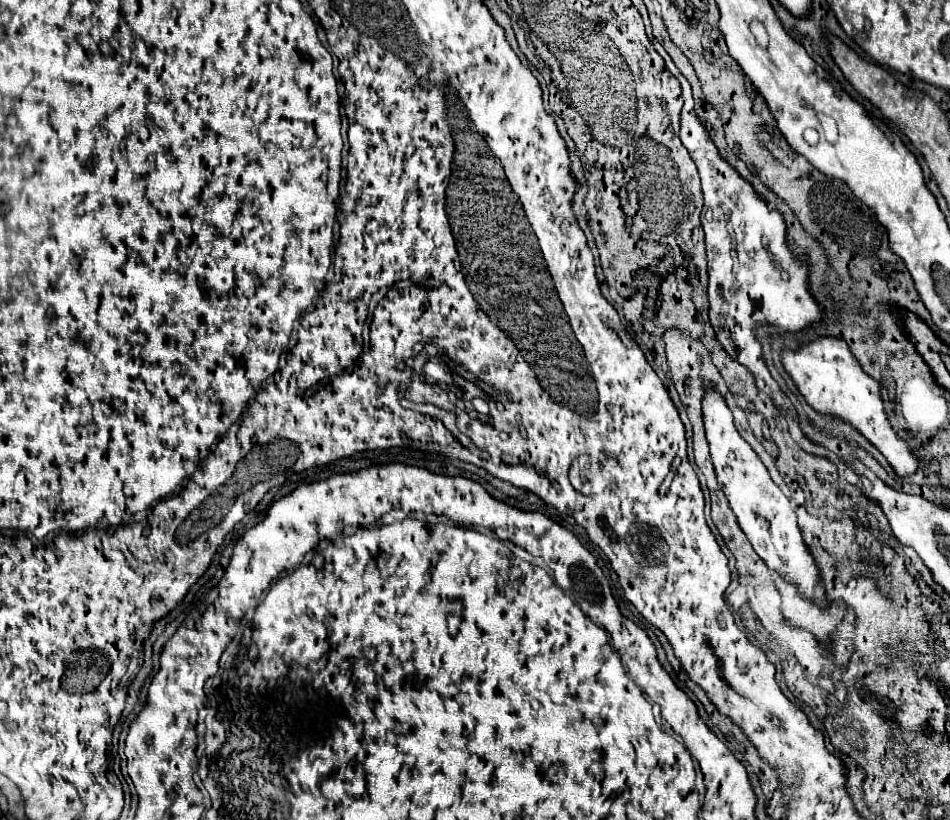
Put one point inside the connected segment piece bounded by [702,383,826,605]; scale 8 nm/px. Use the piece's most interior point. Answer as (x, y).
(764, 513)

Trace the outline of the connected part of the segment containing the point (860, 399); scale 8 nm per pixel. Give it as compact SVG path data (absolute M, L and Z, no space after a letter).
M822 337L808 345L802 345L798 351L784 351L782 363L788 375L794 379L798 391L806 397L806 401L820 413L838 415L850 421L878 451L888 459L888 463L896 469L900 477L912 475L918 469L918 459L908 447L908 443L894 435L880 397L880 387L874 379L870 379L858 361L854 361L848 345L842 339Z

